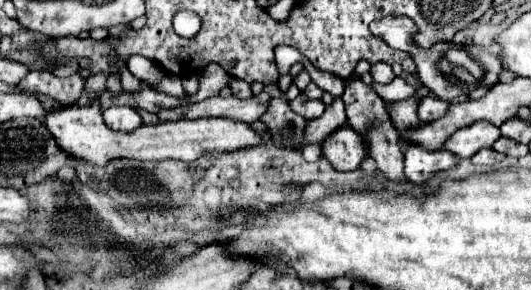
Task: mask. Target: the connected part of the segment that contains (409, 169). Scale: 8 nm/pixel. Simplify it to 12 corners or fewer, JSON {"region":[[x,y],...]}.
{"region":[[412,144],[404,152],[404,174],[416,184],[452,166],[448,150]]}

